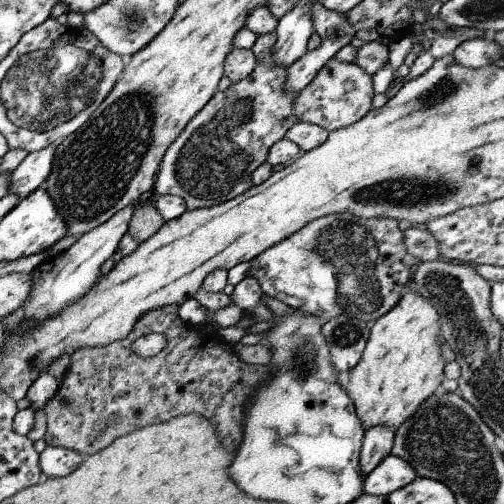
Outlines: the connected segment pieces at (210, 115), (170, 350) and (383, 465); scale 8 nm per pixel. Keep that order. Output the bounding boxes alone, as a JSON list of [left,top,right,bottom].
[[154,32,297,209],[42,305,275,457],[362,453,416,496]]

